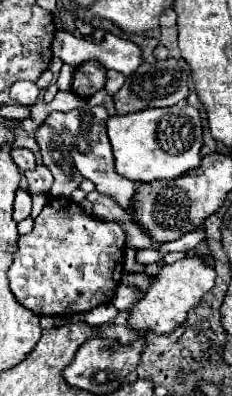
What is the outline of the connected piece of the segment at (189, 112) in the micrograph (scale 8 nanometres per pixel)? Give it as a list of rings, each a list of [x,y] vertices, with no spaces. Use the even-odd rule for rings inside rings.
[[[178,103],[164,109],[144,109],[140,113],[114,115],[108,119],[108,137],[114,151],[116,173],[130,181],[148,183],[156,179],[174,179],[200,165],[202,123],[194,107]]]

